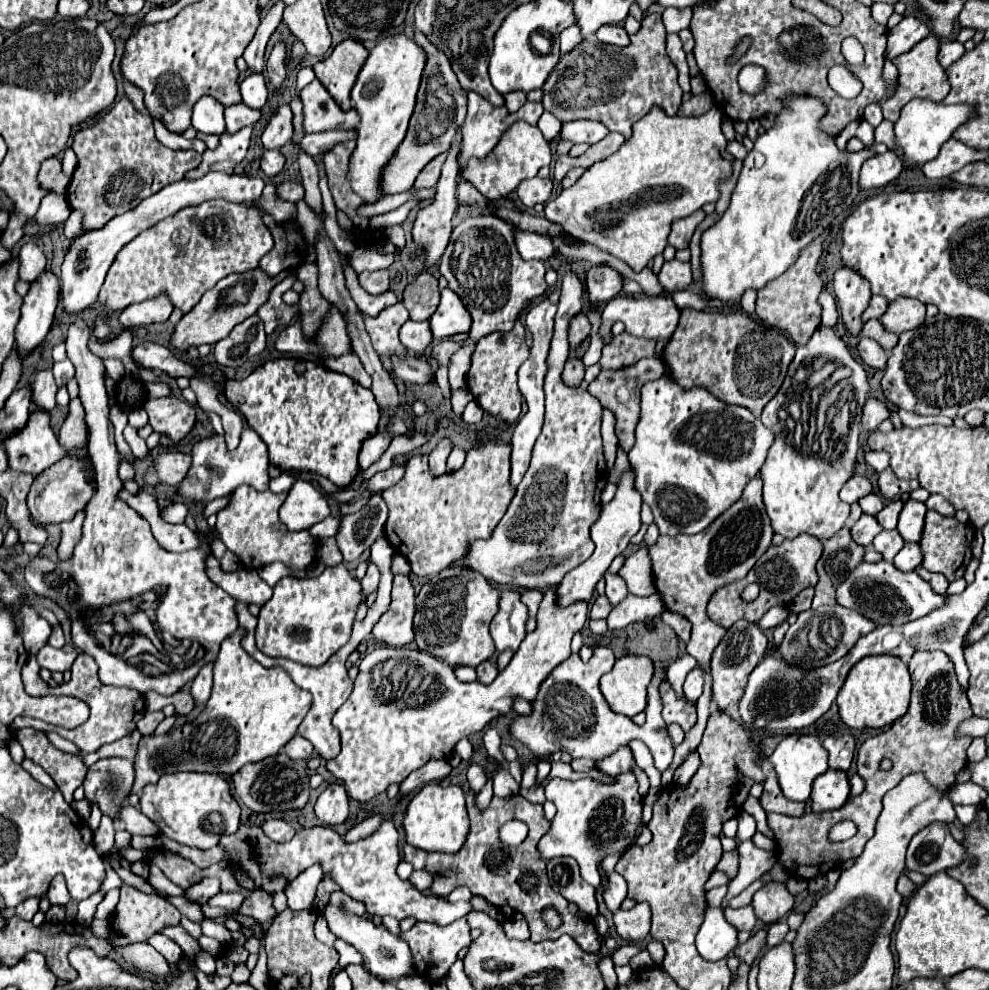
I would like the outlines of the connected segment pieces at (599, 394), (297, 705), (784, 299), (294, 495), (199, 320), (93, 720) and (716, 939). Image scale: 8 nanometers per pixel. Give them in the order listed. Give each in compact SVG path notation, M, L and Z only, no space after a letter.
M643 358L639 360L637 364L633 366L627 366L627 368L619 368L619 370L603 370L591 384L589 384L589 392L601 402L603 408L609 408L615 418L617 418L617 424L615 424L615 432L617 432L617 438L619 438L619 444L625 452L631 450L633 442L635 442L635 424L637 424L637 418L639 418L639 390L641 386L647 382L647 380L655 380L655 378L661 378L665 372L663 364L659 358Z
M241 634L225 638L213 664L213 688L205 710L189 724L177 728L171 736L143 738L135 758L135 794L145 784L157 782L161 774L171 772L213 772L233 774L247 762L277 754L297 732L301 718L311 706L311 694L295 686L281 668L265 668L241 648Z
M825 228L823 234L819 234L811 246L803 248L797 262L789 266L779 278L769 282L767 288L757 291L755 314L761 322L767 326L779 330L785 334L795 346L803 346L809 342L813 332L821 324L821 304L819 304L819 294L823 290L823 280L817 272L817 262L821 258L821 248L823 240L831 234L831 228Z
M295 480L283 506L279 508L279 518L289 530L307 530L309 526L325 520L329 516L329 506L325 496L313 488L307 480Z
M259 268L243 272L243 274L229 274L227 278L219 280L217 286L207 290L201 300L177 322L173 334L171 334L171 348L173 350L187 350L191 346L201 344L215 344L217 340L225 338L229 330L245 320L245 316L251 316L257 312L257 306L265 302L271 286L275 286L275 278L269 278Z
M79 654L75 658L75 662L73 662L73 678L69 682L61 684L61 686L55 686L55 688L51 688L47 682L41 680L39 666L37 666L37 660L33 656L29 656L27 664L23 666L21 676L23 676L23 684L25 684L27 694L31 694L31 696L55 694L55 696L75 696L75 698L81 698L83 702L87 702L91 706L91 716L89 716L89 720L85 724L81 724L81 726L77 726L73 730L59 728L59 726L53 726L53 724L47 724L47 722L41 722L41 720L33 720L33 718L27 718L27 716L17 716L13 720L13 724L11 724L11 730L17 732L21 728L35 728L35 730L41 730L41 732L55 732L55 734L71 740L73 744L77 744L81 752L95 752L103 744L115 742L115 740L131 734L131 730L135 730L137 720L145 712L143 696L139 692L129 690L129 688L105 686L105 684L99 682L99 678L97 678L97 664L95 664L95 660L89 654Z
M709 908L705 922L697 934L697 950L699 954L713 962L725 958L737 946L737 930L725 922L721 908Z

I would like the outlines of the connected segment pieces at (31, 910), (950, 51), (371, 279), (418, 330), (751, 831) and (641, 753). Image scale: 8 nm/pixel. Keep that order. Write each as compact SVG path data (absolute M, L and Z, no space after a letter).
M29 898L29 900L21 902L21 904L15 908L15 916L19 916L21 920L31 920L37 910L39 910L39 898Z
M957 40L943 42L943 44L939 46L939 64L941 64L943 68L951 66L955 60L959 60L959 58L963 56L963 52L965 52L965 48L963 48L961 42L957 42Z
M387 270L359 274L359 282L369 294L381 294L381 292L389 290L389 280L391 280L391 274Z
M407 320L401 330L399 330L399 338L403 342L403 346L413 352L413 354L423 354L423 350L431 344L433 336L431 336L431 328L429 322L415 322L415 320Z
M741 812L737 819L738 830L735 840L737 842L745 842L745 840L751 839L757 830L755 819L746 812Z
M629 742L629 748L633 750L633 756L635 756L637 766L643 768L645 774L649 776L651 787L659 787L659 782L661 782L661 772L655 768L653 756L651 756L649 748L647 748L643 742Z

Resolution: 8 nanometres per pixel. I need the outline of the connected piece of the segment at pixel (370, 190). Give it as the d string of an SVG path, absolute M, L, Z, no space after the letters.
M393 34L383 38L365 60L353 88L351 88L351 106L359 112L361 122L355 128L357 146L349 158L347 182L351 190L361 196L367 204L375 204L383 198L381 178L385 166L391 162L397 146L405 138L409 118L415 106L415 94L421 82L421 68L425 66L425 54L417 44L403 36Z

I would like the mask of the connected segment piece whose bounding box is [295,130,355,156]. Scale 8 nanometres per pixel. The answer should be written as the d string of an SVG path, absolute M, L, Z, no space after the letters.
M331 130L331 132L319 132L319 134L305 134L295 148L303 150L309 156L317 156L317 154L323 154L325 150L329 150L329 146L335 146L337 142L349 140L353 136L355 136L353 130L349 130L349 132L341 132L341 130L333 132Z

